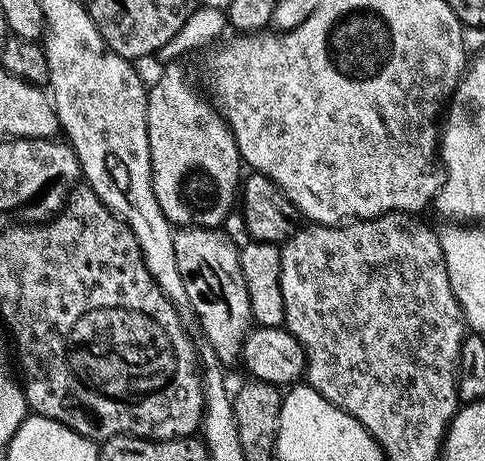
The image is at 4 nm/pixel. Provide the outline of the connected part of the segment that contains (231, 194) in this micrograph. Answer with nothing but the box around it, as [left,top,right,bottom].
[146,62,240,227]

